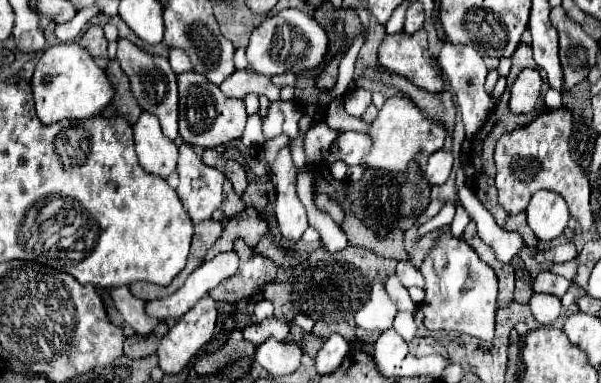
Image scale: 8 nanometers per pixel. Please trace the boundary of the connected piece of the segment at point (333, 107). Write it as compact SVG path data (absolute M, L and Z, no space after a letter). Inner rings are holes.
M342 97L335 98L328 106L325 121L331 129L340 130L342 132L350 130L366 132L368 126L371 125L365 123L360 118L348 115L344 110Z

